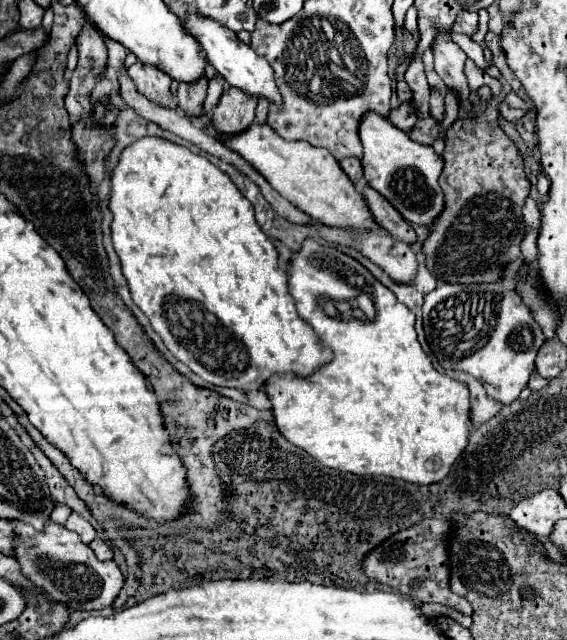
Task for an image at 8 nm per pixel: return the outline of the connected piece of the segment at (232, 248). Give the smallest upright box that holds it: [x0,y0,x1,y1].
[108,137,332,391]

